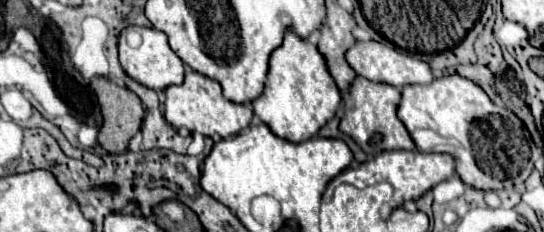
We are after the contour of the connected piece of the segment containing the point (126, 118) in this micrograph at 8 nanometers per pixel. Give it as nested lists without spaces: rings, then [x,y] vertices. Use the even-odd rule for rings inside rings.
[[[93,77],[91,89],[97,95],[103,115],[103,127],[99,131],[101,147],[109,153],[125,153],[145,117],[141,99],[127,89],[119,89],[105,77]]]

